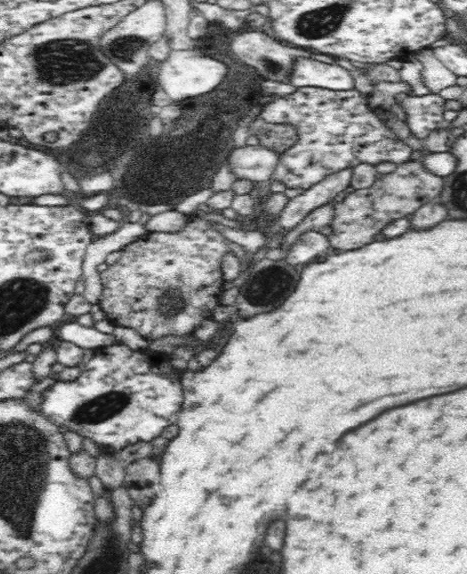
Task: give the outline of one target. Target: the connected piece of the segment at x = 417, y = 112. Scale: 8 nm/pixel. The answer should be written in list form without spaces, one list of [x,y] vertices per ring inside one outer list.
[[[400,93],[395,99],[402,104],[407,113],[407,124],[411,132],[421,141],[424,141],[430,131],[445,125],[444,101],[439,95],[409,97]]]

